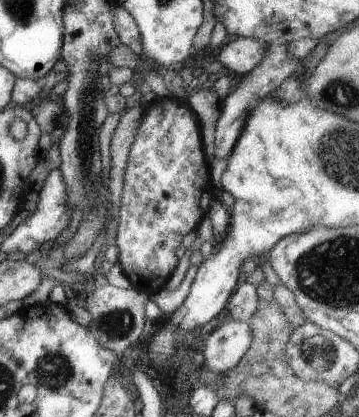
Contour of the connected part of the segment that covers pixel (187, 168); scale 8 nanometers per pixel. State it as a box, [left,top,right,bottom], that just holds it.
[114,94,215,296]

